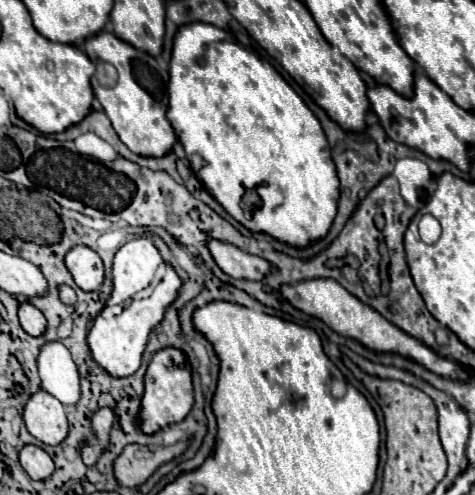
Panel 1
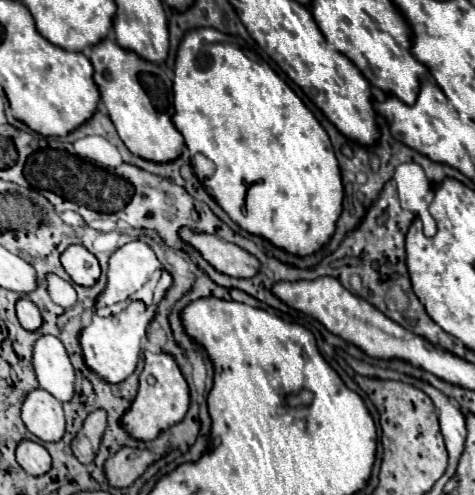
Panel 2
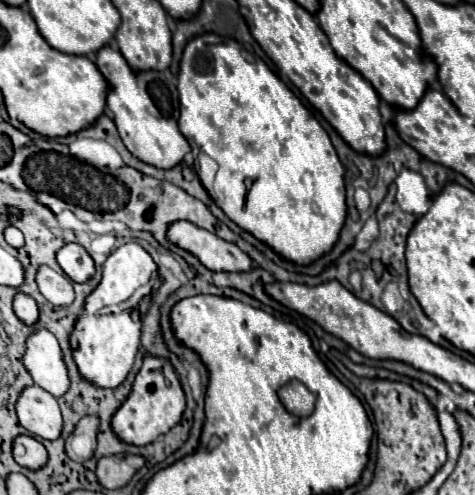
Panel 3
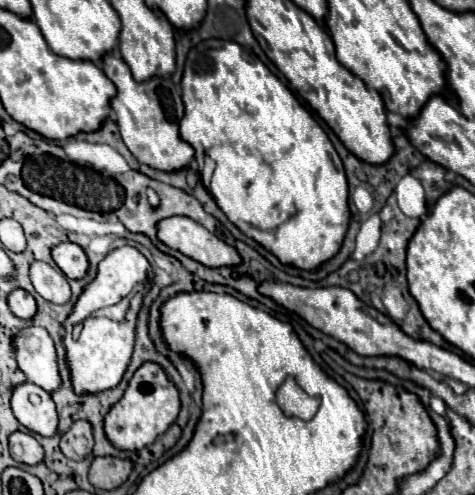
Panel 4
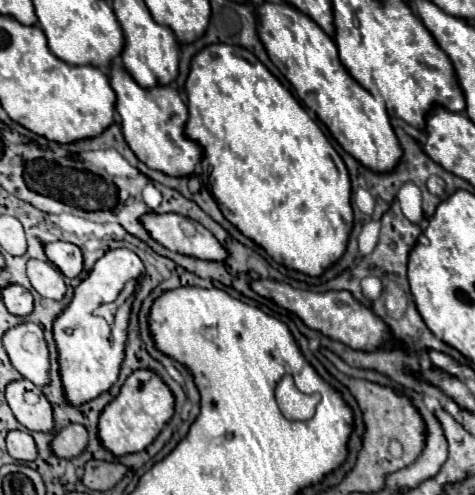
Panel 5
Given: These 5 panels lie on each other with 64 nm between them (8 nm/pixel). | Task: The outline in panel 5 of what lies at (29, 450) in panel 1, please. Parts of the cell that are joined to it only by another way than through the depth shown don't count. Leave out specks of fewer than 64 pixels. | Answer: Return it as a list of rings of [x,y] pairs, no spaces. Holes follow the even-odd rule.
[[[22,430],[8,432],[6,446],[8,446],[8,454],[14,460],[20,460],[20,462],[32,462],[38,456],[34,438],[28,432],[22,432]]]

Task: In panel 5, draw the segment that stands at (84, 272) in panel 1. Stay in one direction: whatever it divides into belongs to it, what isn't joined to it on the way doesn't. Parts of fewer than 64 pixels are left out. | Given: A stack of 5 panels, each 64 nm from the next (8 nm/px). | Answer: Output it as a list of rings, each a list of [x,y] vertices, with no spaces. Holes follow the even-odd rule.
[[[50,242],[44,246],[48,260],[68,278],[74,278],[82,272],[82,252],[78,246],[68,242]]]

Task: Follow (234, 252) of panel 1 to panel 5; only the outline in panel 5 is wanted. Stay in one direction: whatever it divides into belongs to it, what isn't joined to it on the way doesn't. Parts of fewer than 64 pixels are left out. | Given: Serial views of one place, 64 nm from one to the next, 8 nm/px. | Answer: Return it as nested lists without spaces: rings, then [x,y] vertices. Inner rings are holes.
[[[144,214],[140,222],[150,236],[172,252],[202,260],[226,260],[226,250],[220,242],[198,222],[180,214]]]

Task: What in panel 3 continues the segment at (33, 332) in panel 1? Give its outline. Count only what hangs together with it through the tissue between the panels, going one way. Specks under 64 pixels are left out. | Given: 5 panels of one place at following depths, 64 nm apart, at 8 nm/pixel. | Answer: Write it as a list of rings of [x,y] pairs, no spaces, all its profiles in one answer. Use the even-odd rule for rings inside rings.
[[[18,292],[14,296],[14,302],[12,302],[12,308],[14,308],[14,314],[24,322],[24,324],[36,324],[38,320],[38,306],[34,302],[34,298],[30,298],[28,294],[24,292]]]

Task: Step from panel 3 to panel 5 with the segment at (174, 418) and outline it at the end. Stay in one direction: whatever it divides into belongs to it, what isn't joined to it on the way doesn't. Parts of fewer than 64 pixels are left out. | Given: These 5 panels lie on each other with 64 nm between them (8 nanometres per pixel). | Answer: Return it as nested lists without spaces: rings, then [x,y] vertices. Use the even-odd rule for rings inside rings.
[[[136,370],[126,378],[118,396],[110,404],[106,404],[98,418],[100,444],[104,444],[104,448],[114,456],[140,452],[154,442],[154,438],[160,434],[160,430],[172,418],[172,414],[174,396],[170,388],[162,382],[162,378],[152,370]],[[116,404],[120,410],[116,410]]]

